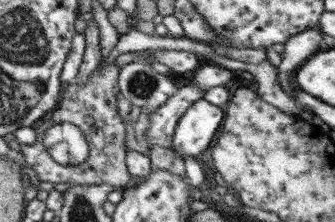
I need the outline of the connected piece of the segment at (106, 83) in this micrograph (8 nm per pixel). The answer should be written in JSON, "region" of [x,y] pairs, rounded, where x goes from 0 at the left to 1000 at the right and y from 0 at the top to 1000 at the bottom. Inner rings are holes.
{"region":[[[334,248],[316,257],[316,275],[296,288],[284,329],[266,347],[254,374],[209,369],[200,396],[185,410],[185,464],[176,464],[173,491],[146,532],[128,536],[99,572],[104,599],[104,640],[90,653],[60,649],[57,685],[72,698],[72,725],[104,775],[116,815],[143,815],[143,824],[254,824],[257,833],[331,833],[340,851],[376,842],[376,824],[391,788],[382,779],[373,707],[376,667],[370,653],[373,563],[346,509],[343,455],[355,437],[349,401],[352,297],[340,297]],[[173,554],[212,554],[233,572],[239,595],[257,617],[263,649],[260,712],[233,743],[200,752],[161,725],[134,676],[122,640],[131,595],[143,577]]]}

